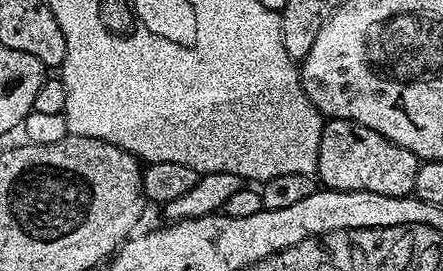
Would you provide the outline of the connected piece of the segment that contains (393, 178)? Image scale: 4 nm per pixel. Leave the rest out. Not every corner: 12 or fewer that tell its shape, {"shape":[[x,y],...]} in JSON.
{"shape":[[352,120],[325,122],[326,190],[413,194],[410,150]]}

